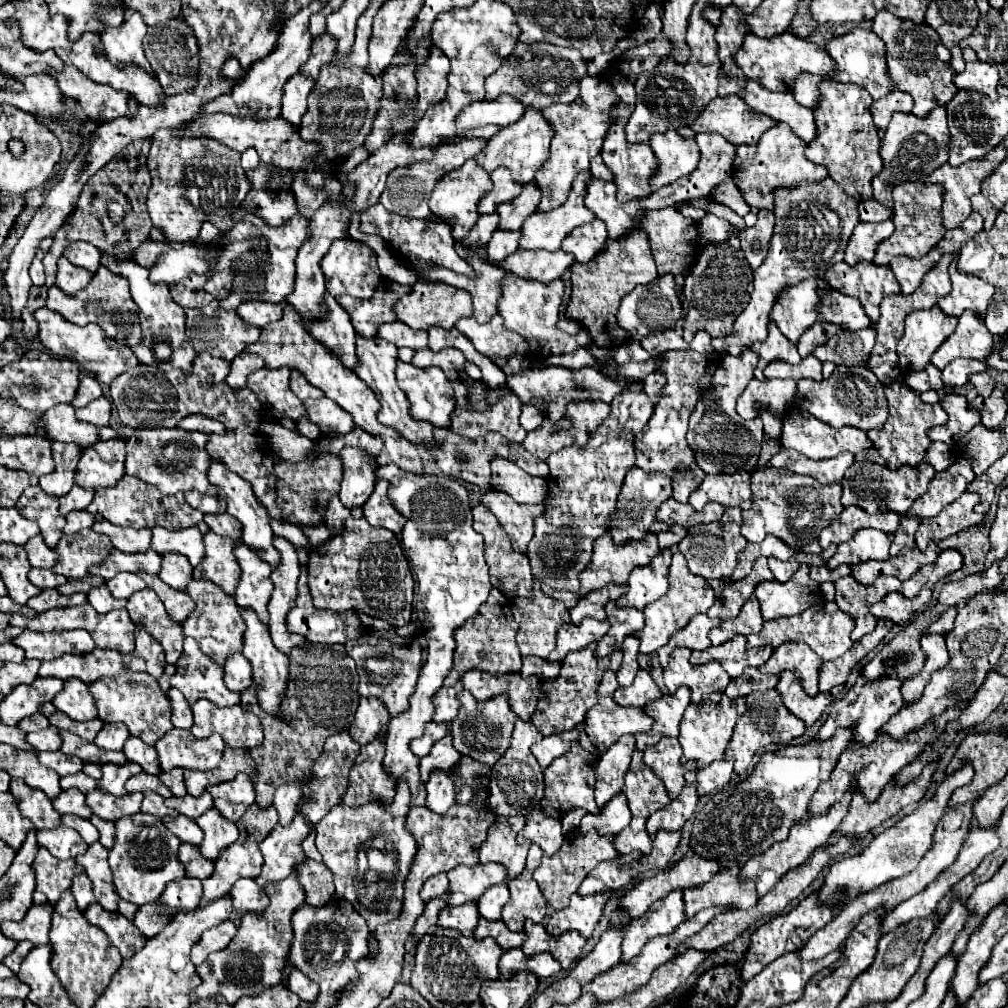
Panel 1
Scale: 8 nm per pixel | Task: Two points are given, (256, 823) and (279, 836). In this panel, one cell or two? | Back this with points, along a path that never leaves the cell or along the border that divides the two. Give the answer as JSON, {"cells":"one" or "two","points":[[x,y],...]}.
{"cells":"two","points":[[254,879],[261,873],[263,865],[263,855],[259,844],[262,844],[262,841],[269,837],[270,831],[279,824]]}

